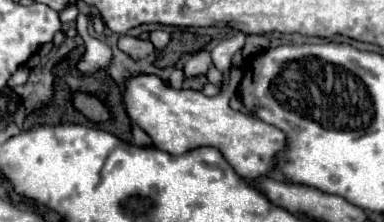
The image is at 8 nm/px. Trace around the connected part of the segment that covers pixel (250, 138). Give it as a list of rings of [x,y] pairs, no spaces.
[[[242,67],[233,68],[229,85],[215,97],[207,97],[193,89],[173,89],[161,77],[151,73],[131,75],[123,81],[123,103],[127,115],[153,139],[155,147],[171,151],[171,155],[181,155],[187,147],[211,145],[221,151],[221,155],[241,177],[251,181],[269,173],[275,163],[275,155],[285,147],[285,133],[273,125],[265,125],[253,115],[233,111],[229,107],[242,72]]]

